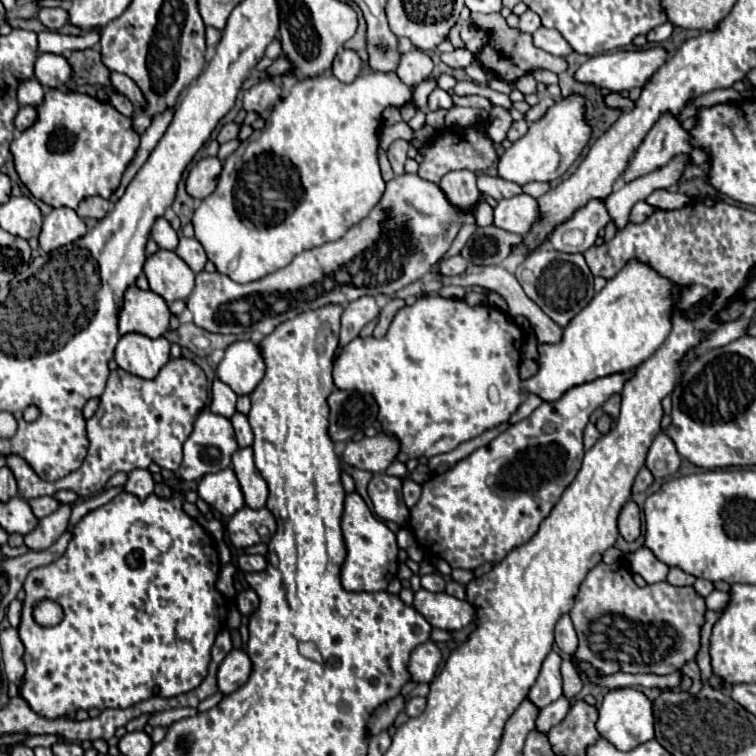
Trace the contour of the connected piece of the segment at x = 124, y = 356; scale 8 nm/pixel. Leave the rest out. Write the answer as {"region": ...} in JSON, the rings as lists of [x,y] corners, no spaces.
{"region":[[[126,334],[114,350],[114,360],[122,370],[150,380],[170,360],[170,342],[164,336],[152,340],[142,334]]]}

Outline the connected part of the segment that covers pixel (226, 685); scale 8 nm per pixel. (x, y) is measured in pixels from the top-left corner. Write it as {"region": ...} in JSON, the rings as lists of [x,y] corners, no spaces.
{"region":[[[232,650],[218,668],[218,674],[216,674],[218,692],[222,696],[228,696],[234,690],[238,690],[242,684],[246,684],[250,670],[252,670],[252,664],[248,654],[244,650]]]}

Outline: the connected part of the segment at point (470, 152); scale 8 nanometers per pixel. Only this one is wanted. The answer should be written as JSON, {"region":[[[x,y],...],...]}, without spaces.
{"region":[[[480,122],[480,126],[472,124],[468,128],[444,128],[442,132],[434,134],[434,138],[426,146],[418,148],[418,154],[422,154],[422,158],[424,158],[420,162],[418,176],[428,180],[428,182],[434,182],[434,184],[438,184],[442,180],[442,176],[452,172],[452,170],[480,172],[480,170],[490,168],[498,160],[494,144],[488,138],[486,126],[482,122]]]}

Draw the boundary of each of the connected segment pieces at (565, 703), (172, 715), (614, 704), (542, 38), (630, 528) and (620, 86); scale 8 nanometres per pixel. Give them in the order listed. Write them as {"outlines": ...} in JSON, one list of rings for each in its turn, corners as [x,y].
{"outlines":[[[[558,698],[556,702],[552,702],[550,706],[546,706],[544,710],[538,712],[538,718],[536,718],[536,732],[548,732],[552,726],[556,726],[558,722],[564,720],[564,716],[568,714],[568,708],[570,708],[570,700],[568,698]]],[[[178,708],[178,710],[170,710],[170,712],[158,712],[158,714],[150,716],[148,724],[150,724],[150,726],[164,726],[164,728],[168,728],[172,722],[176,722],[176,720],[180,720],[180,718],[186,718],[186,716],[188,716],[188,710],[190,710],[192,714],[196,714],[194,708]]],[[[616,688],[610,690],[604,696],[604,702],[600,706],[600,718],[596,722],[596,728],[602,738],[606,738],[612,746],[618,750],[634,750],[634,746],[640,746],[654,738],[654,716],[652,716],[652,702],[634,688]]],[[[538,28],[534,34],[532,34],[532,42],[534,46],[554,54],[554,56],[566,56],[572,52],[570,44],[562,38],[562,34],[558,34],[558,30],[550,30],[550,28]]],[[[628,500],[628,504],[622,508],[618,528],[626,542],[634,542],[640,536],[640,508],[636,506],[636,502]]],[[[658,46],[648,48],[648,50],[634,50],[634,52],[632,50],[618,50],[618,52],[598,54],[598,56],[588,58],[574,72],[574,80],[582,82],[582,84],[594,84],[598,88],[612,90],[612,92],[624,92],[634,86],[644,86],[644,82],[650,80],[654,70],[658,70],[658,66],[662,66],[666,60],[668,60],[668,52]]]]}

